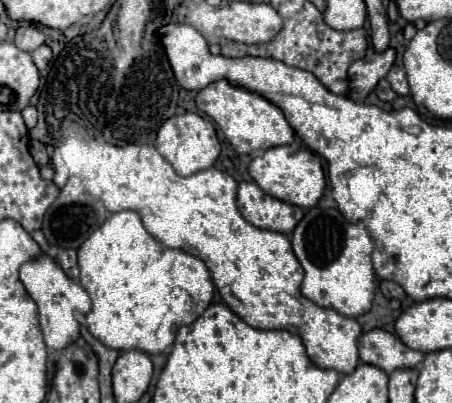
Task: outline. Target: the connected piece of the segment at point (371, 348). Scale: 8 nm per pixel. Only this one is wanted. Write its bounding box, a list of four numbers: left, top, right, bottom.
[359,329,423,373]

